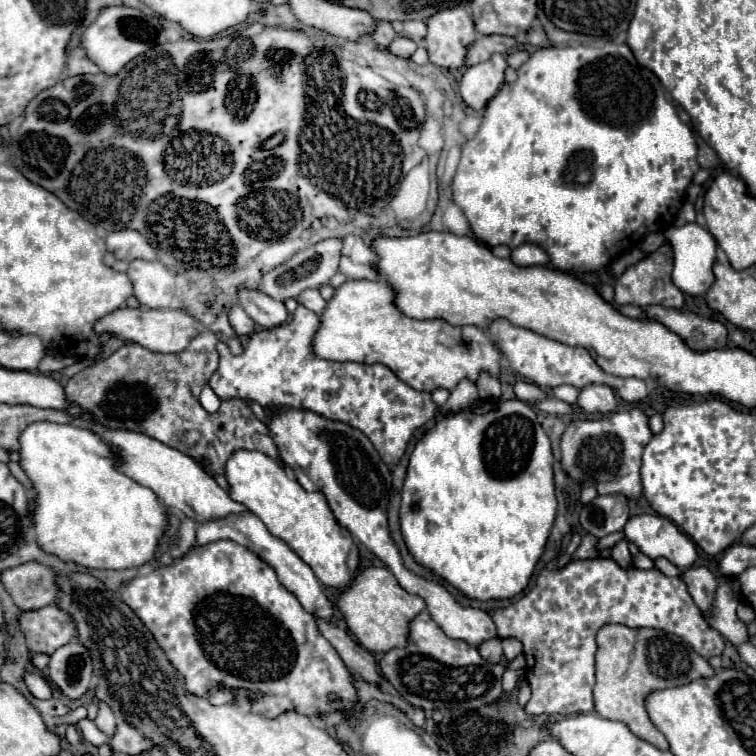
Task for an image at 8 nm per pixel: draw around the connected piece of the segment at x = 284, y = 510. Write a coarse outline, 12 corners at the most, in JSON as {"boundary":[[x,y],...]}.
{"boundary":[[235,450],[229,496],[255,512],[319,578],[345,588],[359,568],[323,492],[279,462]]}

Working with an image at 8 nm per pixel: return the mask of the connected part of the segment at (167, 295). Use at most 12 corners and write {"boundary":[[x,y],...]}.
{"boundary":[[133,260],[127,276],[145,308],[169,308],[175,274],[161,262]]}

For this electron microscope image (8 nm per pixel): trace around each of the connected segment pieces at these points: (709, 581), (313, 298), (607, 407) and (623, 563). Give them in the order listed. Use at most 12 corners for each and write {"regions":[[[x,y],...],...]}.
{"regions":[[[705,566],[679,574],[699,610],[711,608],[715,576]],[[303,290],[297,304],[321,314],[325,300],[319,290]],[[605,384],[579,390],[577,406],[587,414],[607,414],[617,406]],[[621,540],[611,550],[611,558],[621,566],[633,566],[627,542]]]}

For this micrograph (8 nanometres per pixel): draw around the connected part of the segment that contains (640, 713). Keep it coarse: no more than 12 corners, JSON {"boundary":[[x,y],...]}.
{"boundary":[[605,624],[595,712],[667,750],[653,690],[713,676],[679,636]]}

